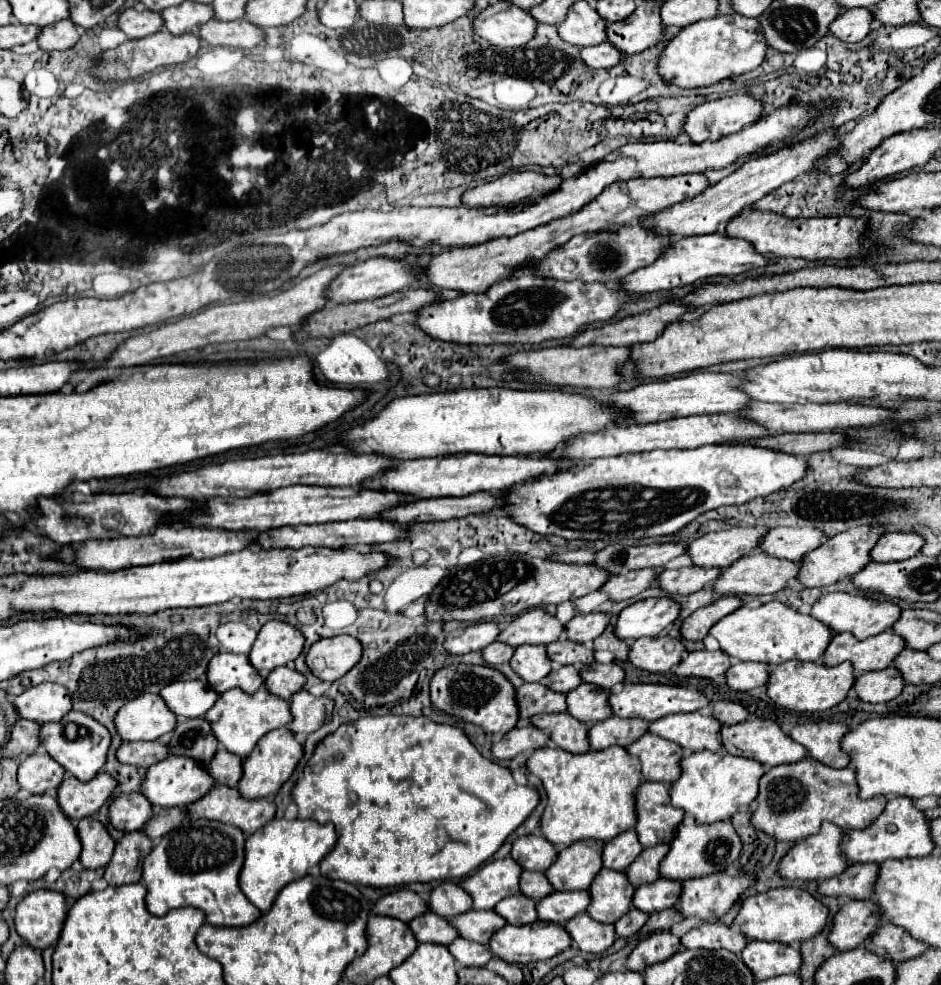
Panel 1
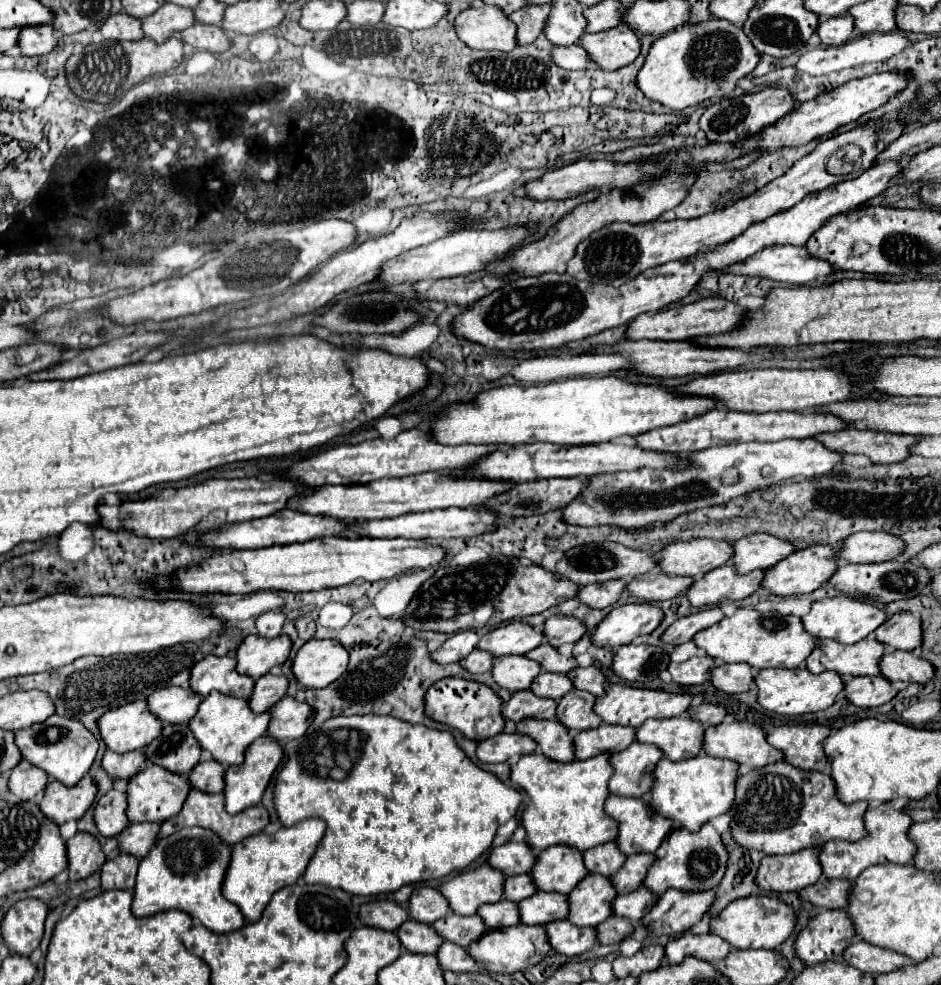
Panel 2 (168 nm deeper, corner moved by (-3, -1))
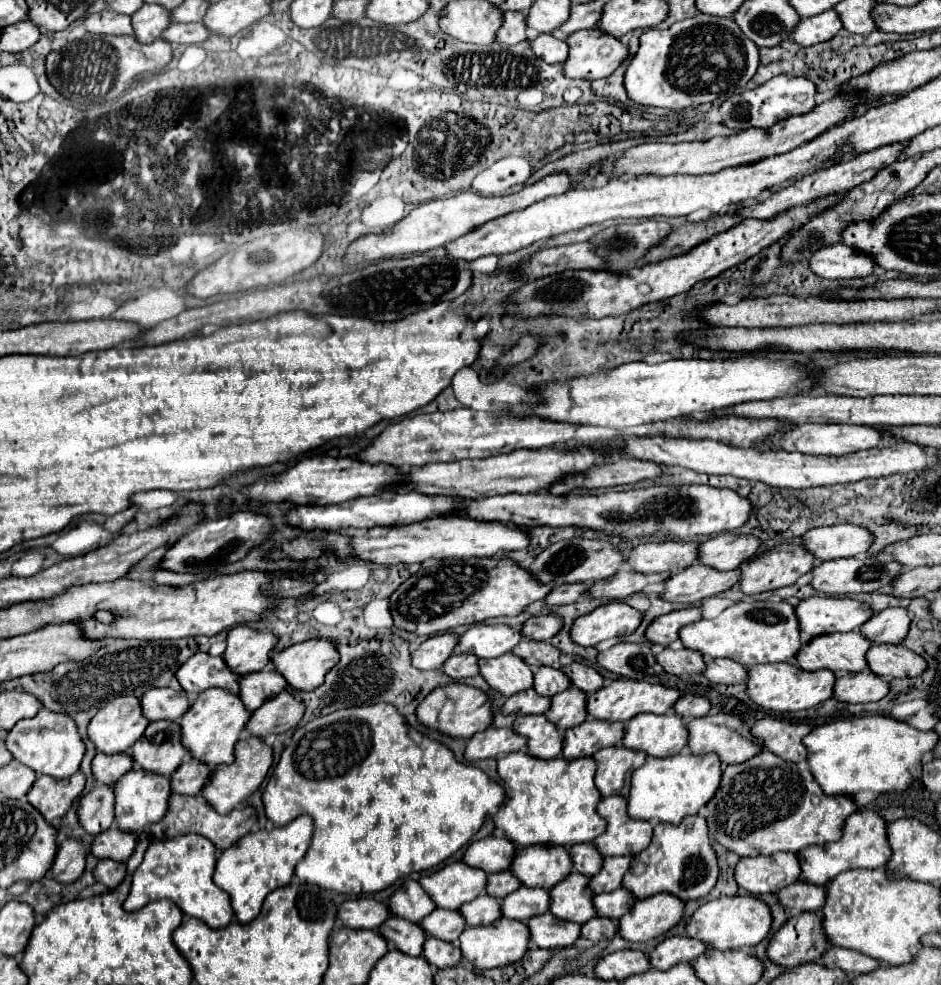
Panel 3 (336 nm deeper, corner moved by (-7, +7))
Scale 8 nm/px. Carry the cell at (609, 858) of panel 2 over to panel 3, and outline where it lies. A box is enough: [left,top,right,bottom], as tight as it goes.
[569,844,603,876]

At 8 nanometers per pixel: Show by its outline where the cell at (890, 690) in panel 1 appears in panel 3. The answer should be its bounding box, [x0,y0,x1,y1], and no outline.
[833,670,889,704]

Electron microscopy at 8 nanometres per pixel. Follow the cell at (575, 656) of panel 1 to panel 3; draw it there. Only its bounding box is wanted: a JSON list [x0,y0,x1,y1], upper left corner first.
[513,640,561,668]

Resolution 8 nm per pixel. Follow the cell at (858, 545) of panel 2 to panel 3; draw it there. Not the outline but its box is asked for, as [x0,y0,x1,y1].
[801,524,873,560]

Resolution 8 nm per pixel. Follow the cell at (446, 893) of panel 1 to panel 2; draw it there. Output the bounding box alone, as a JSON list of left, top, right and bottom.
[409,888,449,924]

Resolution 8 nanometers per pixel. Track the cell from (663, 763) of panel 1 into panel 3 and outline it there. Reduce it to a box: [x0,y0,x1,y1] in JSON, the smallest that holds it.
[593,746,645,798]

